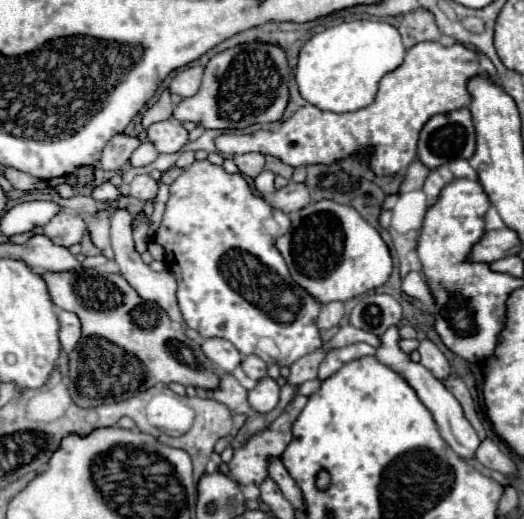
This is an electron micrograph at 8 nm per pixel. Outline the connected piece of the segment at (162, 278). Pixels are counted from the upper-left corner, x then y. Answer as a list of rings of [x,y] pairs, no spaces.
[[[115,210],[113,216],[111,216],[111,248],[115,252],[115,262],[119,266],[119,272],[125,276],[125,280],[139,292],[139,296],[143,300],[149,300],[149,302],[157,302],[173,322],[177,324],[183,324],[183,318],[181,318],[181,312],[179,312],[179,306],[177,306],[177,298],[175,298],[175,292],[177,292],[177,282],[175,282],[175,276],[171,272],[153,272],[143,260],[141,260],[141,254],[135,250],[135,242],[133,242],[133,218],[127,210]]]

